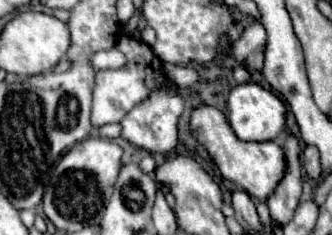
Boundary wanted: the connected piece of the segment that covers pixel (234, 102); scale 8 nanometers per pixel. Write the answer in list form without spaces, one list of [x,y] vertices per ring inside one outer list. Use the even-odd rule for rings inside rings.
[[[254,82],[238,84],[238,86],[232,88],[228,96],[228,122],[234,128],[236,136],[244,142],[264,142],[264,140],[278,138],[286,130],[284,104],[270,90],[264,90]],[[242,86],[252,86],[252,88],[242,88]]]

